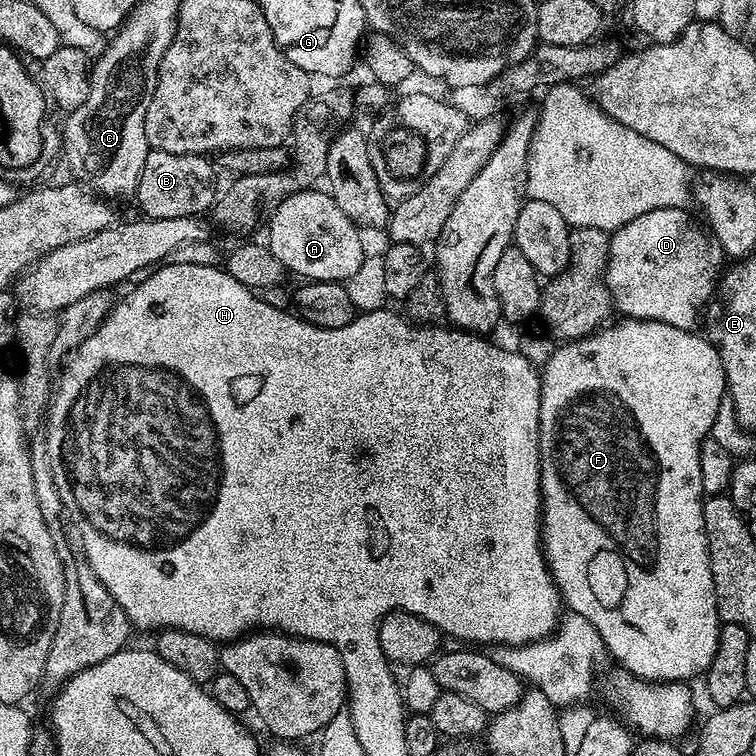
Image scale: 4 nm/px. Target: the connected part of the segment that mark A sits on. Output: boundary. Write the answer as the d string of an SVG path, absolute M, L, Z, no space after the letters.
M305 190L287 196L272 213L268 224L268 249L282 262L289 272L297 272L305 281L334 280L345 282L366 257L364 244L360 241L361 229L342 210L338 210L338 202L327 191Z

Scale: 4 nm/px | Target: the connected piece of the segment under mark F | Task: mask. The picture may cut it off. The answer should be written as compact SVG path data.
M631 318L621 319L621 324L609 323L601 327L590 336L583 336L581 340L569 340L553 347L552 356L542 365L542 383L540 385L540 494L542 497L542 547L544 558L548 561L548 571L552 573L552 580L559 589L563 603L573 612L577 612L590 626L598 630L602 638L607 655L612 655L617 660L623 671L631 672L638 680L649 682L688 682L691 676L699 677L707 672L714 654L718 650L718 638L720 637L720 615L716 612L716 587L712 577L710 566L710 554L708 553L708 535L704 525L704 501L706 495L702 486L702 466L700 465L700 445L711 433L712 423L718 414L719 404L726 398L726 381L724 378L724 363L718 354L718 350L712 345L711 340L699 331L670 326L666 322L657 320L634 320Z

